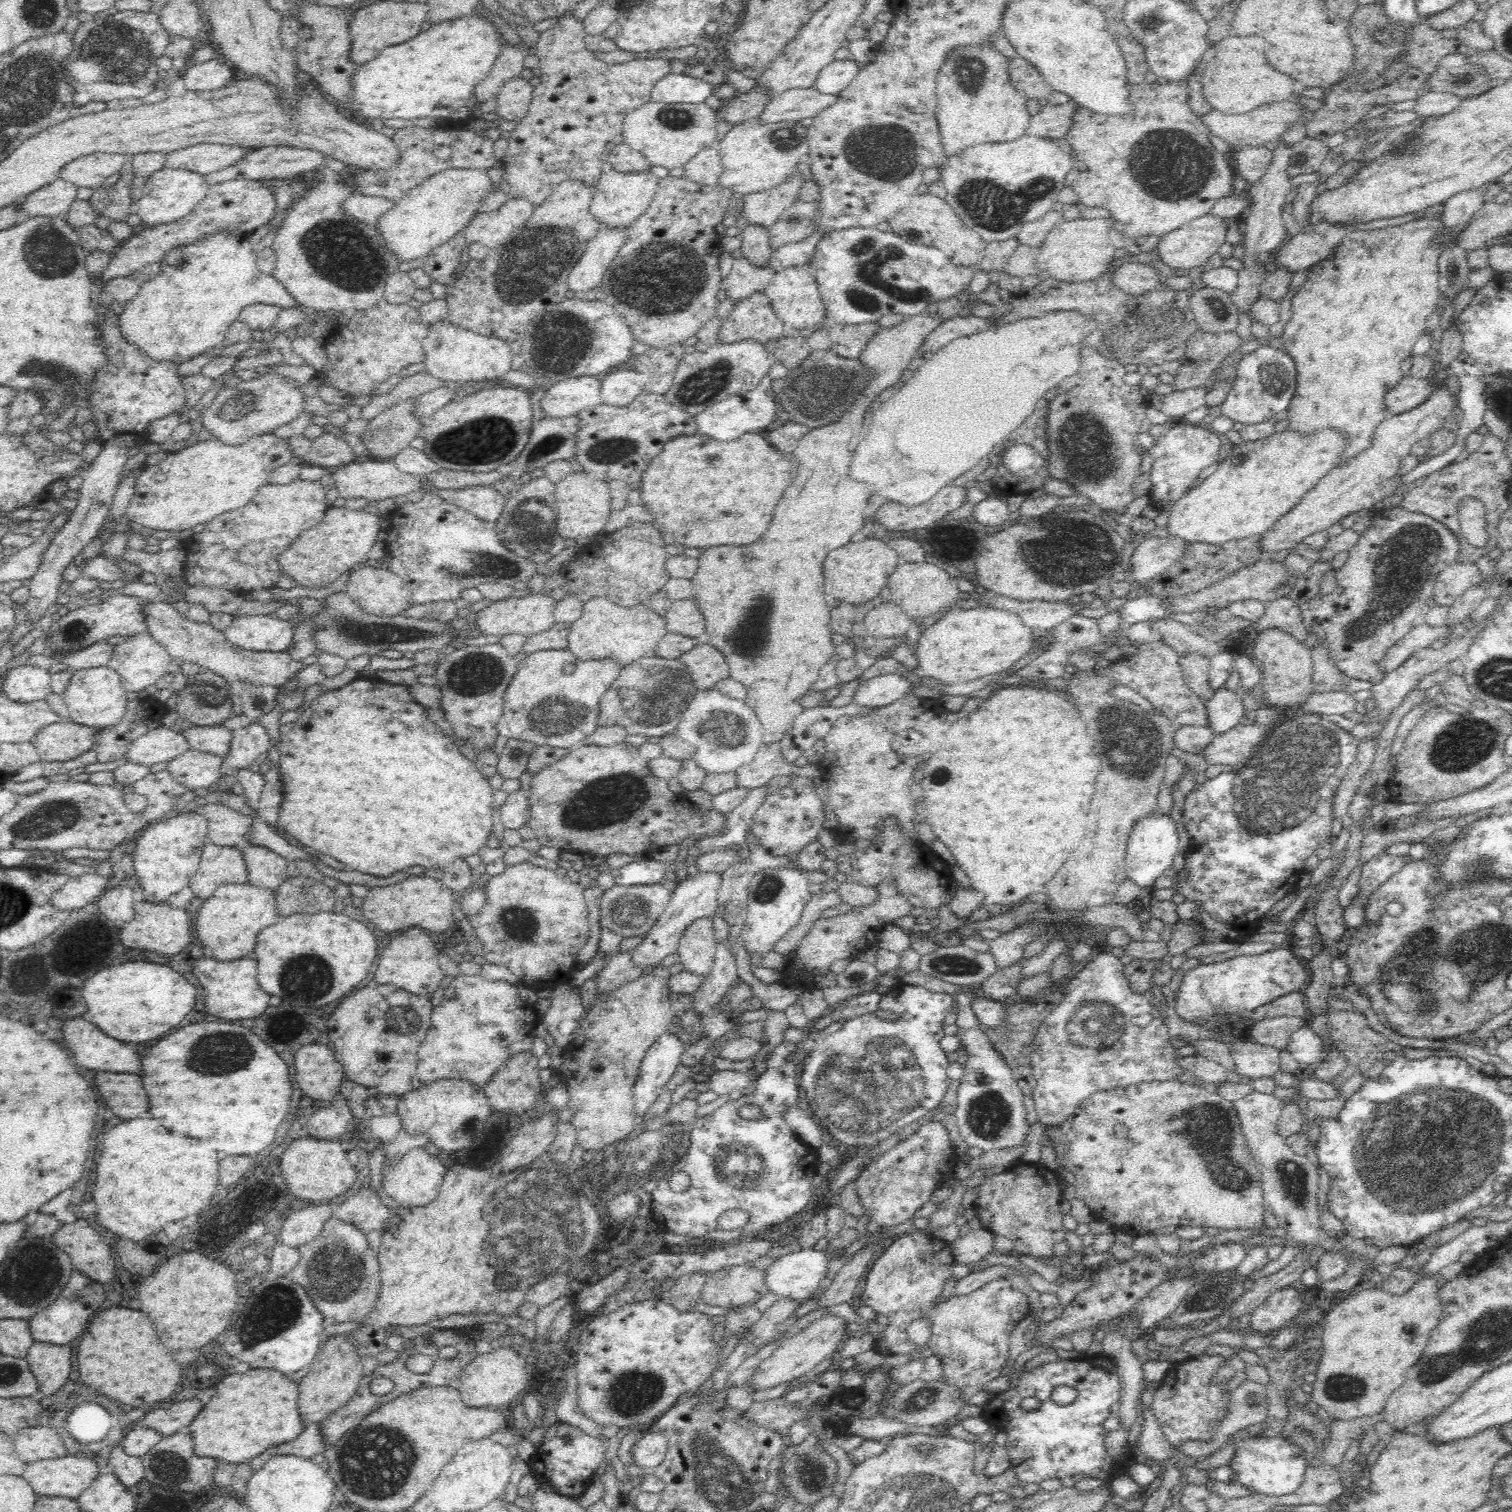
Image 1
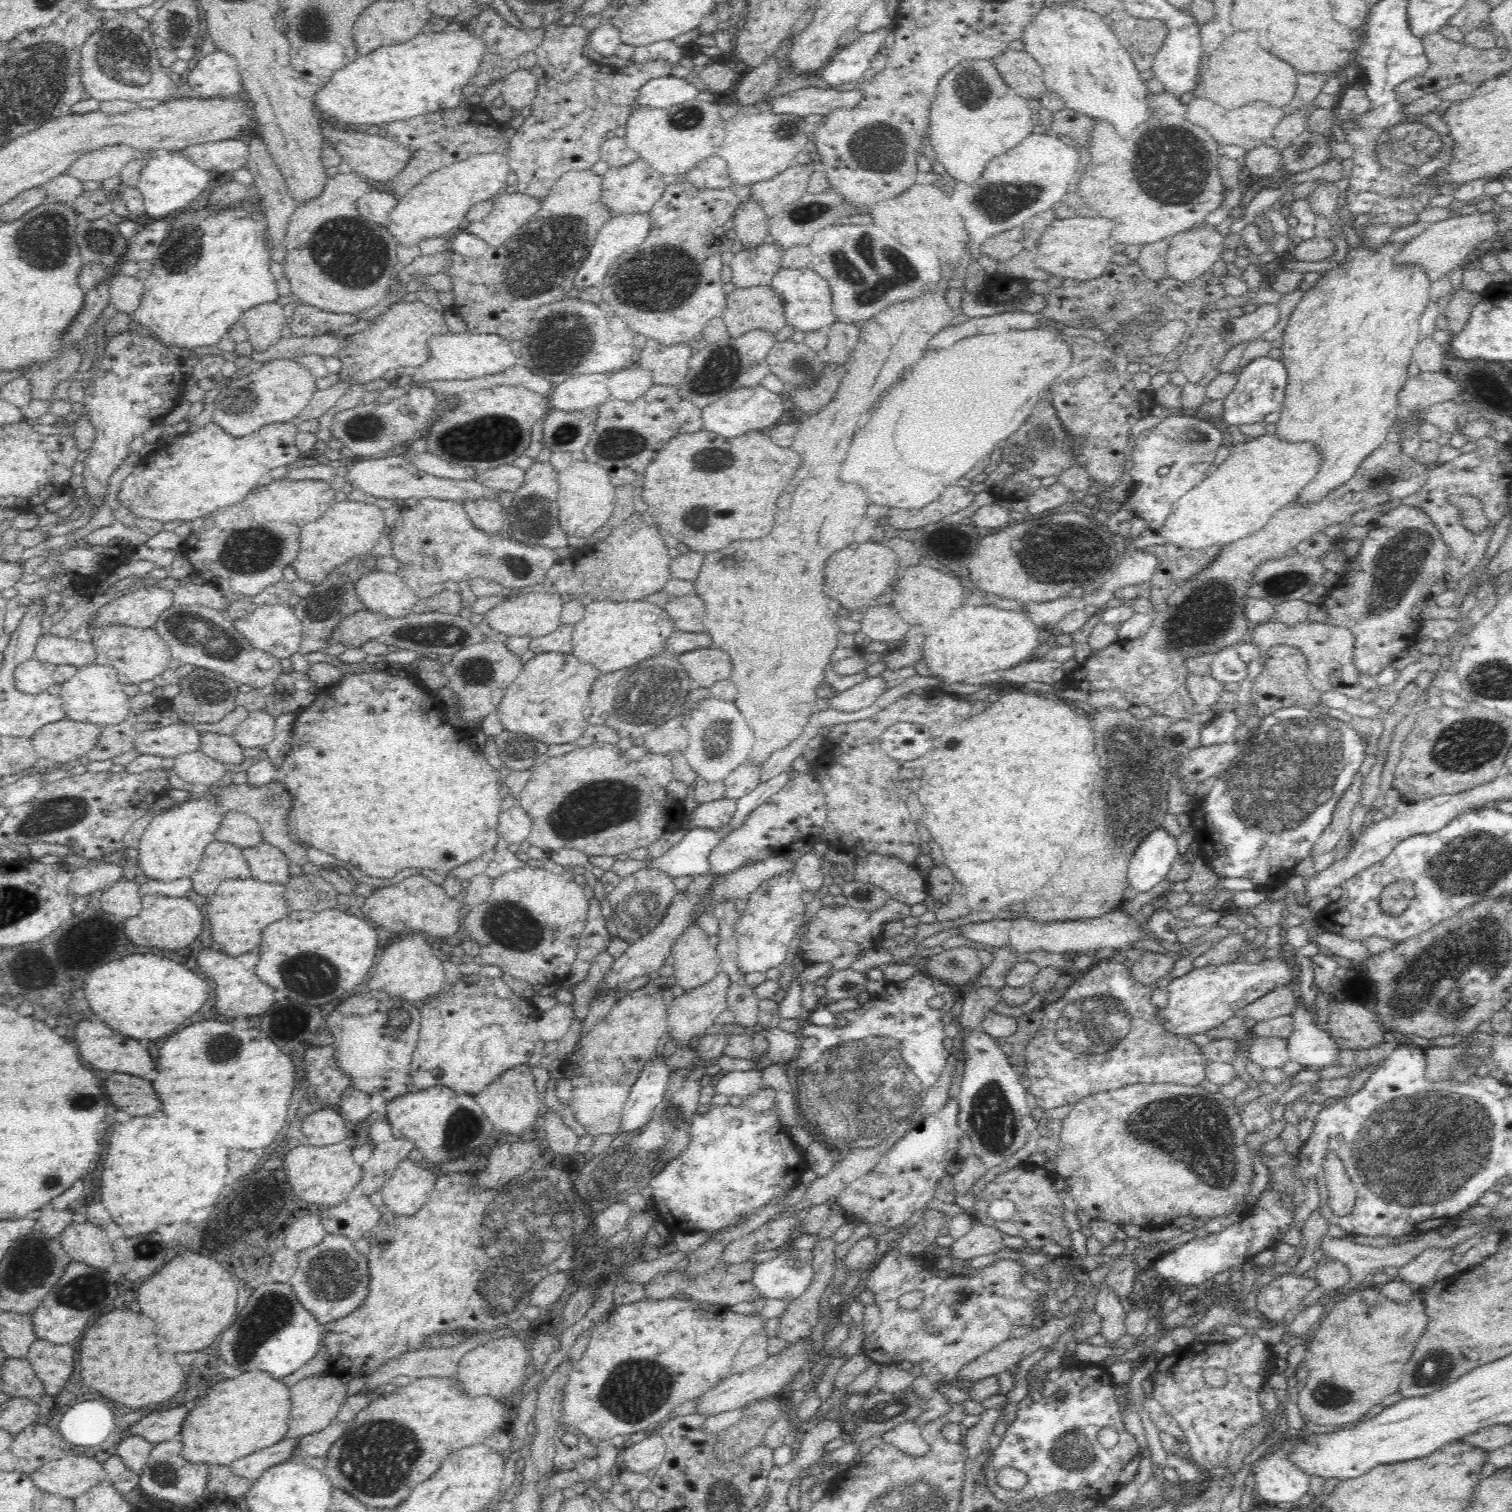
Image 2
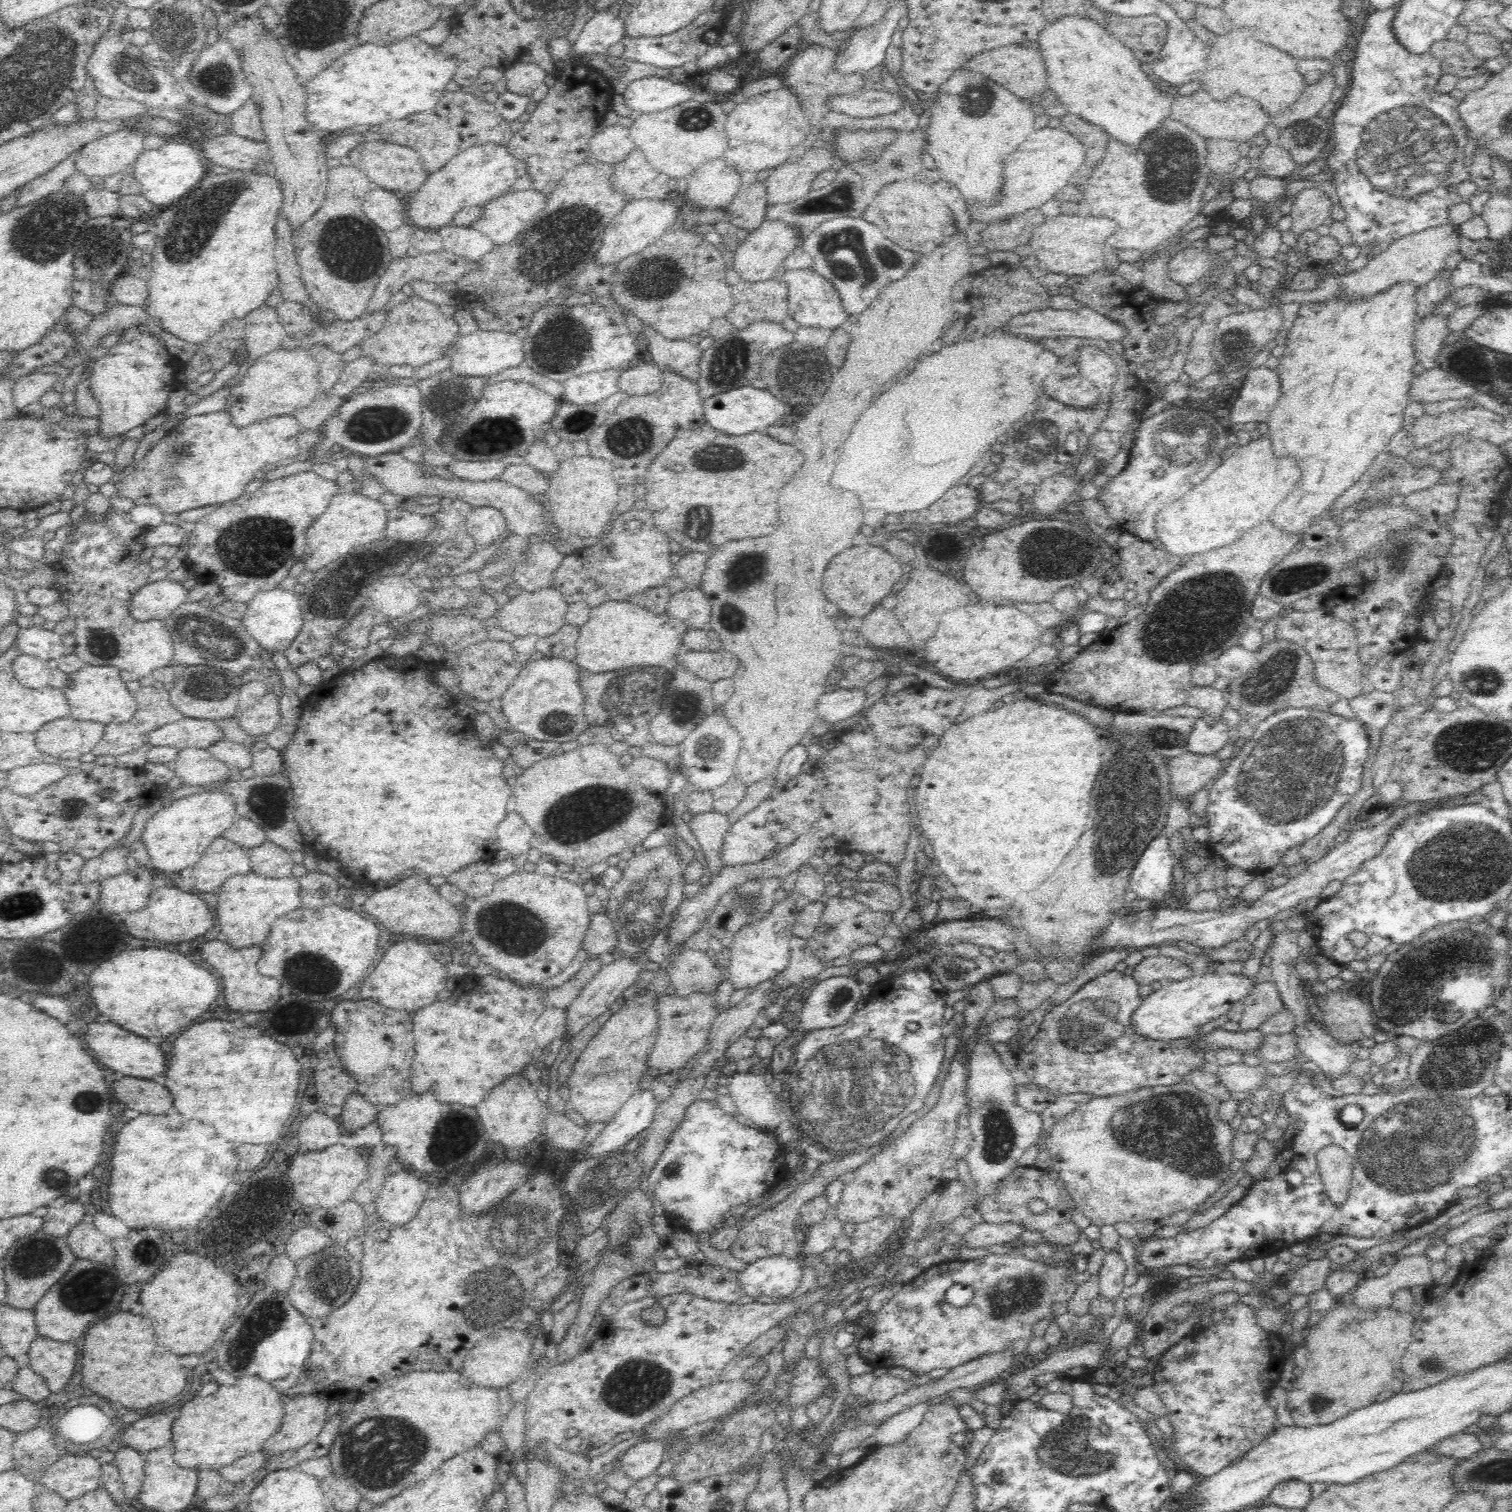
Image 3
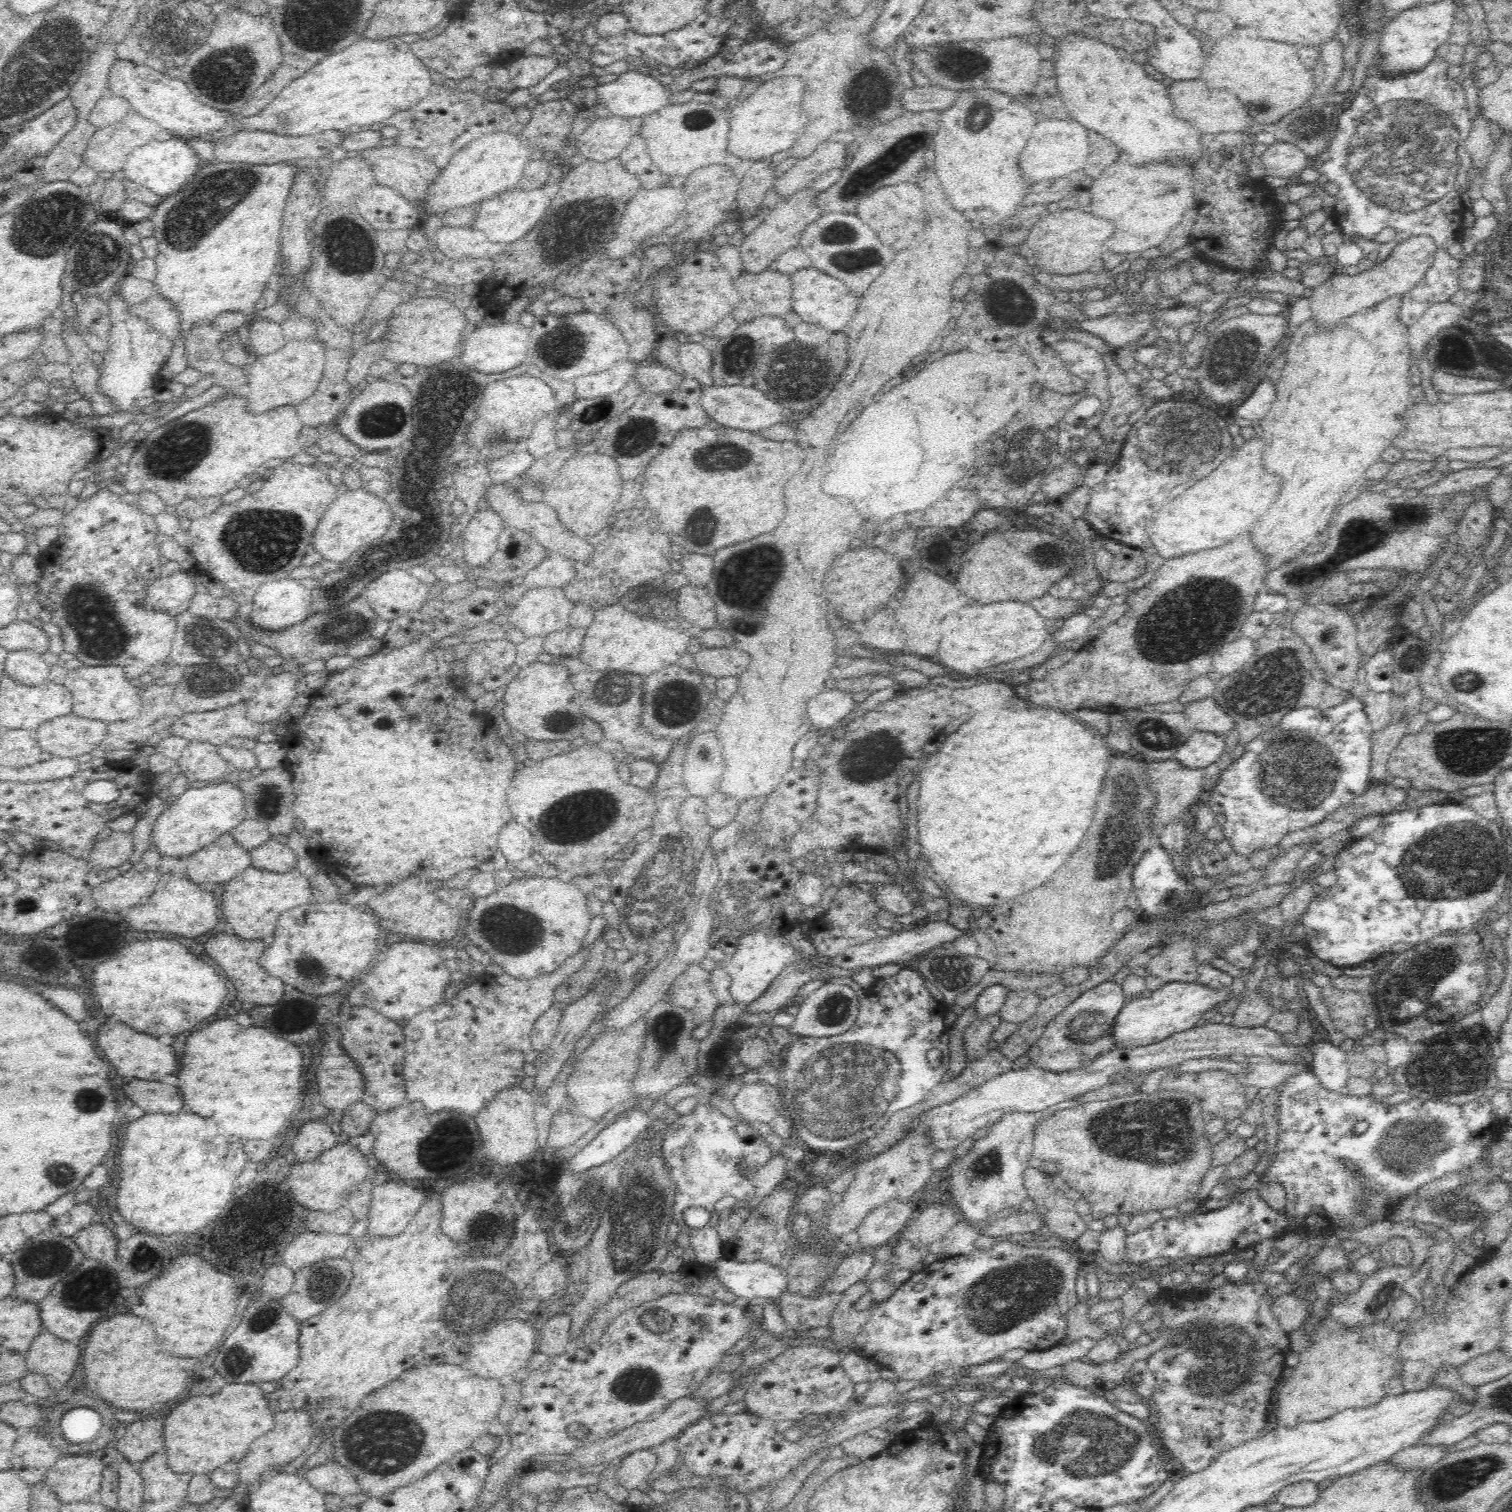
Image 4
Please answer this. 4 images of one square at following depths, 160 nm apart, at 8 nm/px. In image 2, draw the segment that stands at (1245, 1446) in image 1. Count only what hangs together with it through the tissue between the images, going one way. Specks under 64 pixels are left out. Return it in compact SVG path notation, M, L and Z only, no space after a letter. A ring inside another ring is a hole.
M1286 1439L1281 1449L1254 1462L1255 1487L1264 1505L1291 1505L1310 1490L1310 1476L1288 1460L1287 1454L1298 1440Z

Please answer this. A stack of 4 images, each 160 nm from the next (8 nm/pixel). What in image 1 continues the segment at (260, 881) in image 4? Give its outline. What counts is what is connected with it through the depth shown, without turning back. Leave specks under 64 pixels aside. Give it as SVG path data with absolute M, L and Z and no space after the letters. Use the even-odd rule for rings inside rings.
M246 882L220 885L214 894L205 899L196 920L196 932L200 936L204 954L220 961L236 960L255 949L260 932L270 924L276 924L280 913L276 909L276 892Z

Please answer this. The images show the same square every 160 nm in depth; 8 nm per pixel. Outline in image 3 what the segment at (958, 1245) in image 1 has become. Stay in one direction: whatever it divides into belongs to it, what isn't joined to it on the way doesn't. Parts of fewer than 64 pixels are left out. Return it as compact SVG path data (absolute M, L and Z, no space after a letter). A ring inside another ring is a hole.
M1008 1221L992 1224L983 1222L974 1225L968 1234L964 1234L962 1240L966 1240L966 1247L970 1248L985 1248L993 1244L1012 1245L1016 1244L1022 1232L1024 1232L1024 1225L1020 1225L1020 1223Z

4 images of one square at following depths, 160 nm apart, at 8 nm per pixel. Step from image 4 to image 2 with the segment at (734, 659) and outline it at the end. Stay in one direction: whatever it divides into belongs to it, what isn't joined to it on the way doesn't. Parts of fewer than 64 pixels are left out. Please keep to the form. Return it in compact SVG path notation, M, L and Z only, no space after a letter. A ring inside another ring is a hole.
M715 647L691 650L678 656L689 678L697 687L710 688L720 680L730 679L733 661L728 654Z

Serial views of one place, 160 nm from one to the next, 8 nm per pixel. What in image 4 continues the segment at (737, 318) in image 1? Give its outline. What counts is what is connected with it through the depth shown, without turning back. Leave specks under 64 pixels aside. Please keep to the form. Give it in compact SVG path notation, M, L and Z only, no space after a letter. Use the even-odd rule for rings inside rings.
M771 271L744 272L734 280L741 302L732 312L738 322L748 322L760 316L784 316L792 302L792 280L788 274Z

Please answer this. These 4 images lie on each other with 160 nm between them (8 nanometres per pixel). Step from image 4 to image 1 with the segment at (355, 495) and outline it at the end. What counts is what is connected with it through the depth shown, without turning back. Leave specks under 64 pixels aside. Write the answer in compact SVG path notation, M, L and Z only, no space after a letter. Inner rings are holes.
M330 506L324 515L324 520L297 536L296 542L278 558L280 568L295 580L299 586L308 588L325 587L332 584L350 568L367 559L366 554L376 544L378 534L384 530L380 517L374 511L351 510L345 507Z

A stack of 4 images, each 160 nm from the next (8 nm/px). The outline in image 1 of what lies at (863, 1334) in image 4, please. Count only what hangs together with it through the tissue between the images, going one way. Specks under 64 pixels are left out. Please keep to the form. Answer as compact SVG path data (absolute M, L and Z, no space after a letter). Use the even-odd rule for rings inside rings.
M913 1230L906 1234L901 1234L892 1242L874 1262L874 1267L870 1270L866 1279L866 1287L861 1294L861 1304L873 1308L876 1313L887 1316L886 1326L879 1332L884 1338L883 1343L874 1342L874 1349L882 1354L908 1354L918 1350L921 1355L934 1354L938 1356L941 1365L946 1366L946 1373L941 1382L959 1388L959 1394L963 1400L970 1400L982 1386L994 1378L1000 1376L1000 1372L1009 1357L1008 1345L1010 1332L1020 1320L1030 1315L1028 1296L1012 1288L1008 1278L992 1280L982 1288L970 1292L970 1294L952 1294L944 1302L937 1302L942 1294L944 1285L953 1275L955 1264L951 1254L951 1245L934 1236L924 1236L922 1230ZM926 1317L931 1322L931 1337L925 1346L915 1345L908 1340L906 1328L912 1320Z

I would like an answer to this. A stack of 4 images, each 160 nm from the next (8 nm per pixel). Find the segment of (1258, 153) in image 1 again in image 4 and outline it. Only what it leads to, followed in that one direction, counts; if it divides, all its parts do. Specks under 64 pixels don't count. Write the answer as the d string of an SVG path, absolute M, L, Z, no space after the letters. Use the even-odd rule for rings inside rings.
M1278 142L1268 146L1260 155L1262 166L1258 172L1278 178L1290 178L1300 175L1303 170L1311 166L1308 155L1296 146L1288 142Z

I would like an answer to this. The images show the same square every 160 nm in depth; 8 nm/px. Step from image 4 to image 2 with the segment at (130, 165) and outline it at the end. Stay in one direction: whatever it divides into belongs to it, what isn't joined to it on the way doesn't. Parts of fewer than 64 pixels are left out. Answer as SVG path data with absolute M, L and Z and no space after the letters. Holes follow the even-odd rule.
M182 151L157 152L152 157L138 180L138 191L142 194L145 214L152 219L169 219L196 201L206 188L210 186L212 178L209 170L204 170L190 161Z

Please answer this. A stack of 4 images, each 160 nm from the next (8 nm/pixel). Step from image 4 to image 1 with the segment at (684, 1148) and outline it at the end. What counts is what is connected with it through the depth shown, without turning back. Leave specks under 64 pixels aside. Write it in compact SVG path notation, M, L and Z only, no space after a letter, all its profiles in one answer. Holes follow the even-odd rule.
M783 1040L773 1049L769 1050L769 1058L760 1072L755 1076L755 1091L750 1095L743 1095L739 1099L730 1099L709 1115L697 1118L690 1134L691 1146L683 1159L678 1162L670 1172L666 1172L664 1178L659 1179L656 1189L653 1190L652 1201L650 1203L653 1220L657 1222L661 1231L675 1232L689 1236L694 1240L696 1237L707 1236L715 1241L725 1243L735 1242L739 1236L752 1234L765 1234L766 1228L770 1226L774 1230L774 1225L778 1228L790 1228L795 1219L799 1219L801 1211L806 1208L808 1202L812 1200L812 1195L816 1190L812 1189L813 1178L818 1174L817 1150L814 1147L803 1143L786 1123L783 1112L791 1106L798 1104L798 1085L796 1083L796 1043ZM790 1088L790 1096L794 1100L786 1100L784 1104L757 1104L763 1110L765 1117L760 1119L744 1119L738 1113L738 1109L745 1104L756 1104L752 1102L754 1094L760 1094L758 1098L766 1098L768 1102L786 1098ZM676 1172L685 1172L690 1177L690 1185L686 1191L674 1193L668 1185L668 1181ZM740 1209L750 1215L750 1220L742 1228L733 1230L717 1229L716 1222L721 1214L726 1211Z

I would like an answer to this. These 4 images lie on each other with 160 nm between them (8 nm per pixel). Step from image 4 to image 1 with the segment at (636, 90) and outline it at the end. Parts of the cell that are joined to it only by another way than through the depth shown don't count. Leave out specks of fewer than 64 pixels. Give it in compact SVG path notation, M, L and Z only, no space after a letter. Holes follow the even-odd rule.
M670 73L656 82L651 90L651 100L666 104L698 104L713 94L716 86L686 73Z

